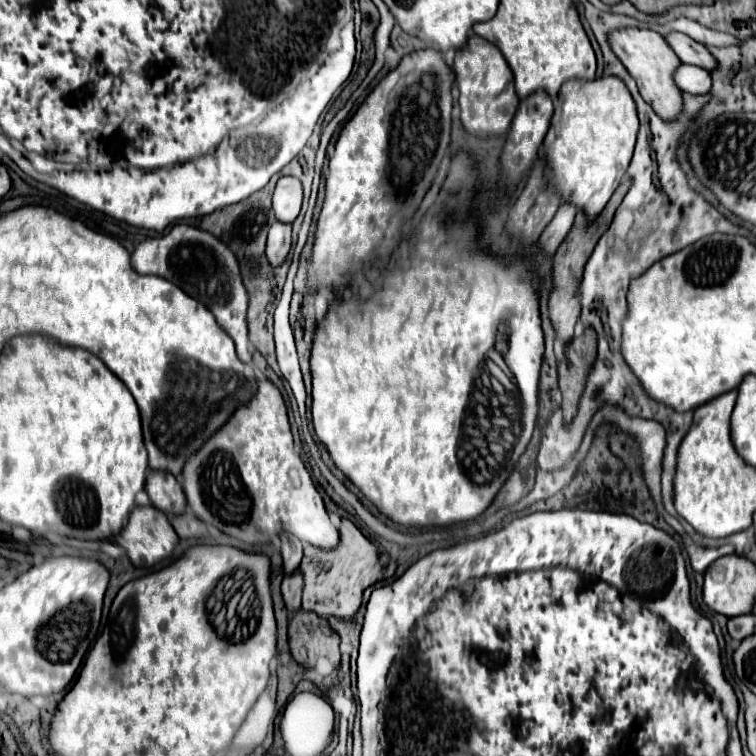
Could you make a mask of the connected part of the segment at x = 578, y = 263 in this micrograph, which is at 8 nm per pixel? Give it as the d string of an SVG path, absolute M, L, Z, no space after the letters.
M625 179L625 181L617 187L615 195L613 195L611 201L607 203L607 207L603 209L603 213L601 213L589 227L585 225L583 213L577 213L575 223L573 223L573 227L571 227L571 231L569 231L565 243L563 243L563 255L561 255L559 267L555 267L555 271L553 271L553 291L551 291L551 295L549 295L549 319L551 319L551 325L553 325L555 333L561 337L563 345L573 339L573 329L575 329L575 323L577 323L577 319L579 319L579 301L575 299L575 295L577 295L577 289L579 289L579 283L581 283L581 277L583 277L583 267L585 267L585 263L589 261L589 257L591 257L591 253L593 253L597 241L601 239L601 235L609 229L611 219L613 219L613 215L615 215L615 209L619 207L621 199L625 197L629 185L631 185L631 183Z

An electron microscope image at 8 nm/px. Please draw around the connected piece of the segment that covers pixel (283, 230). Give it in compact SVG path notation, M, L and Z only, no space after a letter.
M275 221L269 229L267 237L267 257L271 265L281 265L289 253L291 247L291 225Z

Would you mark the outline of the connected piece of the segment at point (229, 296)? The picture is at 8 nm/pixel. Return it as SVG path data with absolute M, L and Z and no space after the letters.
M175 225L163 237L147 237L143 239L133 255L131 265L141 275L159 275L183 289L193 299L201 301L217 319L217 323L231 335L235 341L237 355L243 363L251 363L249 351L249 337L247 337L247 291L241 283L239 263L235 255L223 245L217 237L207 231L189 227L189 225Z

